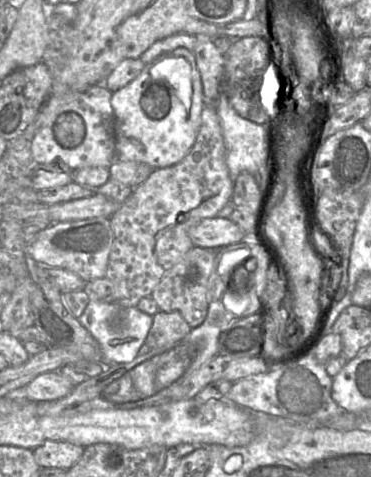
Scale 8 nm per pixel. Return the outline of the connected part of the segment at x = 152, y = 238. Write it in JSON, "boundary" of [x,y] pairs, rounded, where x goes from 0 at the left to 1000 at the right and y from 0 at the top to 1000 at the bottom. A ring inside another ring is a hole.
{"boundary":[[[555,214],[531,289],[507,323],[472,346],[415,354],[296,457],[307,505],[283,581],[307,595],[318,637],[367,644],[383,625],[407,618],[445,570],[523,518],[507,493],[509,482],[555,457],[585,455],[588,444],[623,423],[628,390],[631,379],[609,346],[609,308],[593,252],[574,216]]]}

